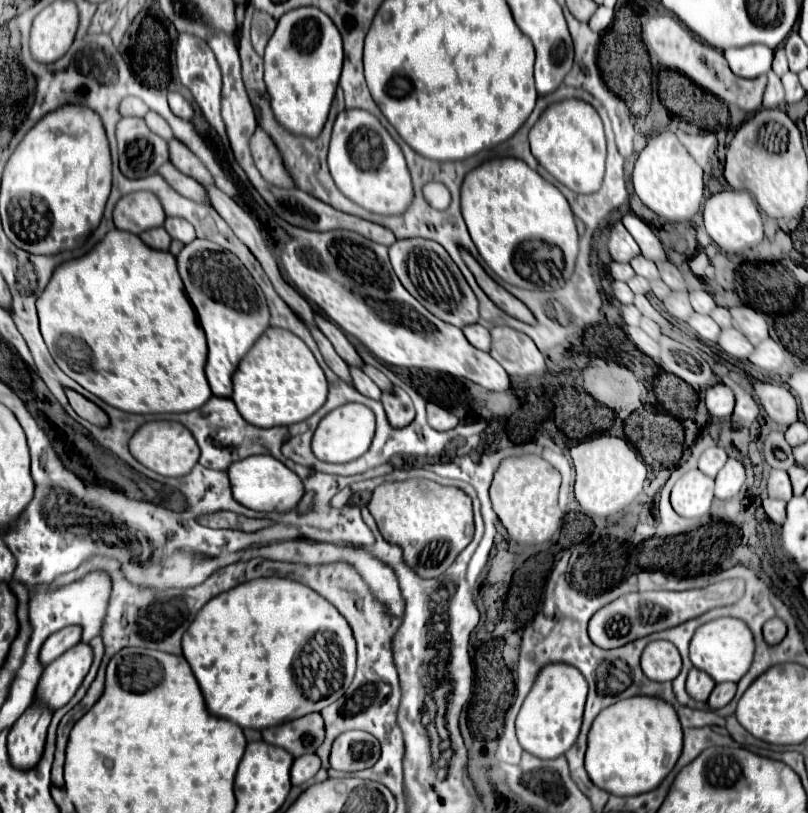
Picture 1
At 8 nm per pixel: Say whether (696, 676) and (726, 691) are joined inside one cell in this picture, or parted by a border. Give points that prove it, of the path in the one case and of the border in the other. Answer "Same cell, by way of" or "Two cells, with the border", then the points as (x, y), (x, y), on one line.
Two cells, with the border (707, 702), (707, 699), (709, 698), (709, 695), (711, 695), (711, 693), (713, 692), (713, 689), (715, 688), (716, 684)

